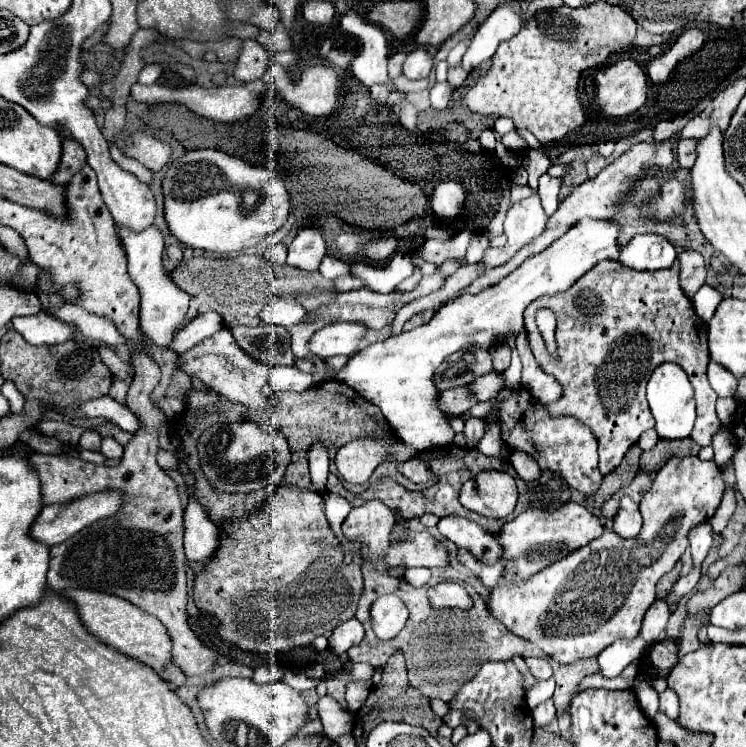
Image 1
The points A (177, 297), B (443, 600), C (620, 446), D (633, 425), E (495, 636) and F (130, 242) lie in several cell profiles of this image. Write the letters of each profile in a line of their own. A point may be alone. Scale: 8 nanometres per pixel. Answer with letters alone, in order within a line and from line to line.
A F
B
C D
E

